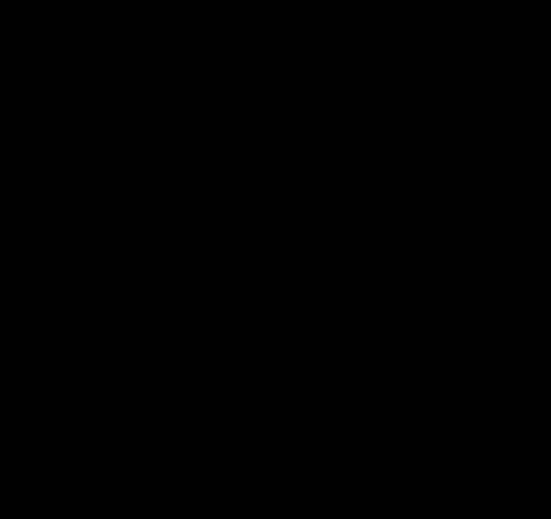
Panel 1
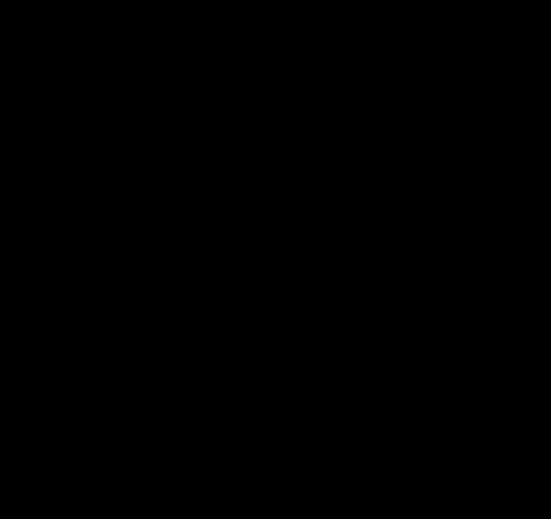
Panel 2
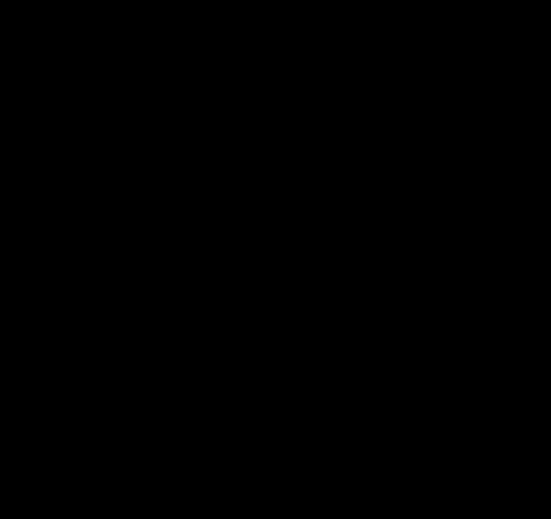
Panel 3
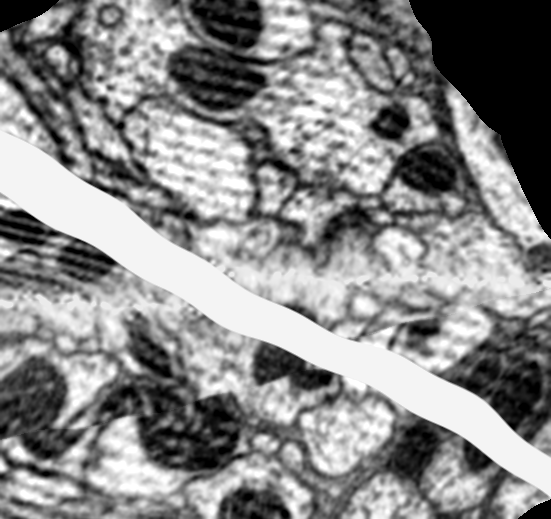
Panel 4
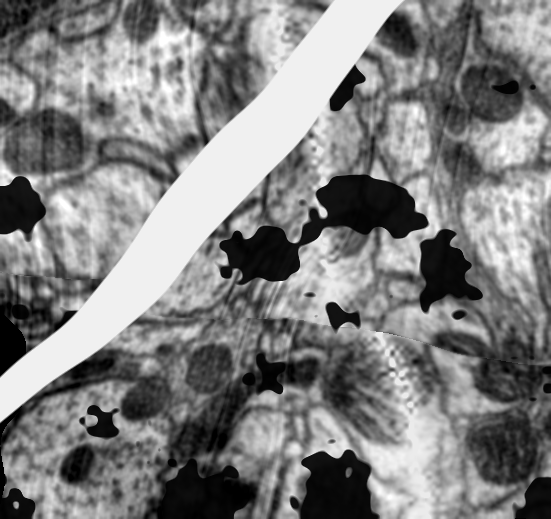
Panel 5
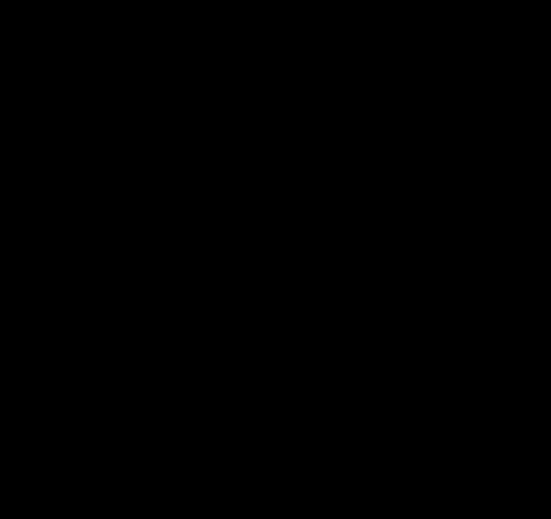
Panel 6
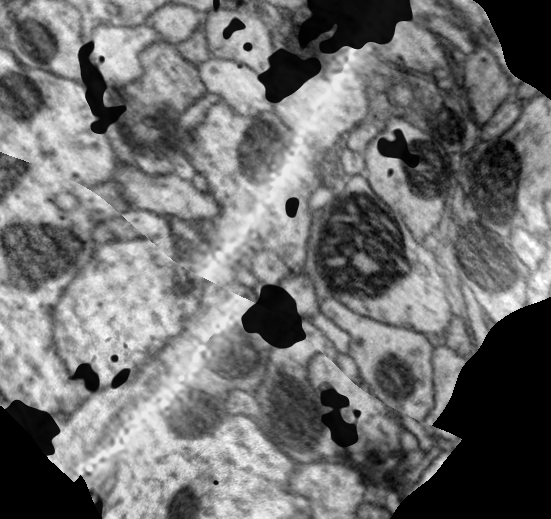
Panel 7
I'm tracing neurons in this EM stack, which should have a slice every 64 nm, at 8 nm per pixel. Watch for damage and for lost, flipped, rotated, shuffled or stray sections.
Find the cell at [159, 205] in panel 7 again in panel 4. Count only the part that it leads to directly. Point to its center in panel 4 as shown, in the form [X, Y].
[276, 187]

